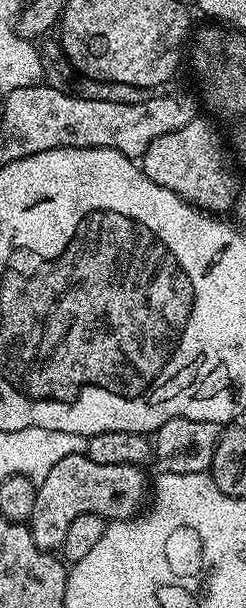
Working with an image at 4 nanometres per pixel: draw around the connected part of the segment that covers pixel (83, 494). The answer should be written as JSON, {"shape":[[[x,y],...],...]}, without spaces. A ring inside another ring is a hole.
{"shape":[[[88,453],[67,456],[67,460],[59,460],[51,472],[37,486],[35,508],[27,523],[35,544],[41,550],[60,551],[63,536],[67,536],[67,528],[71,520],[80,514],[96,512],[106,520],[124,520],[138,517],[147,502],[146,471],[139,466],[123,464],[95,464]]]}

